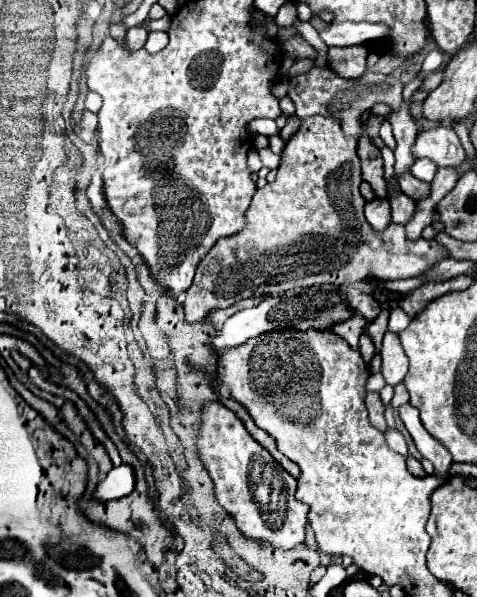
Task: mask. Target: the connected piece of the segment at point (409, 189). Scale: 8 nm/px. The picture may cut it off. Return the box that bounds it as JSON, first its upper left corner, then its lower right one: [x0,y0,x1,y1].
[399,173,430,202]

